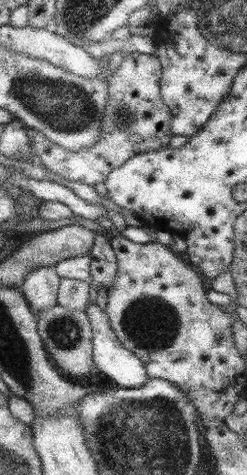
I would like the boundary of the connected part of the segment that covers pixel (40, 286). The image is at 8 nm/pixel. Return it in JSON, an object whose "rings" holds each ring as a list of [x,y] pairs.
{"rings":[[[45,265],[33,269],[25,279],[23,290],[25,297],[34,306],[38,318],[42,310],[49,310],[59,305],[59,293],[63,277],[56,265]]]}

